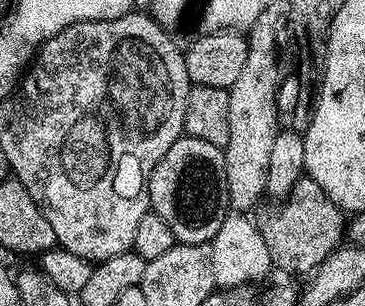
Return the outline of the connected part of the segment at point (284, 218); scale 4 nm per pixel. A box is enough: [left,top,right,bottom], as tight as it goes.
[265,175,345,274]

